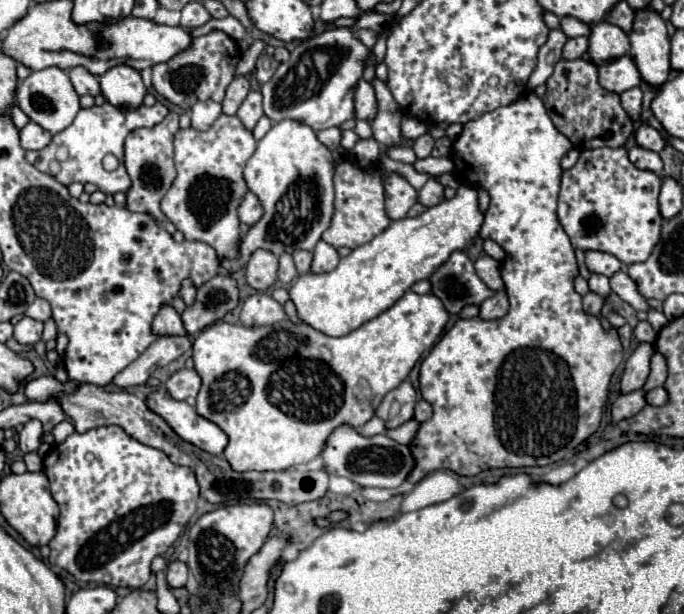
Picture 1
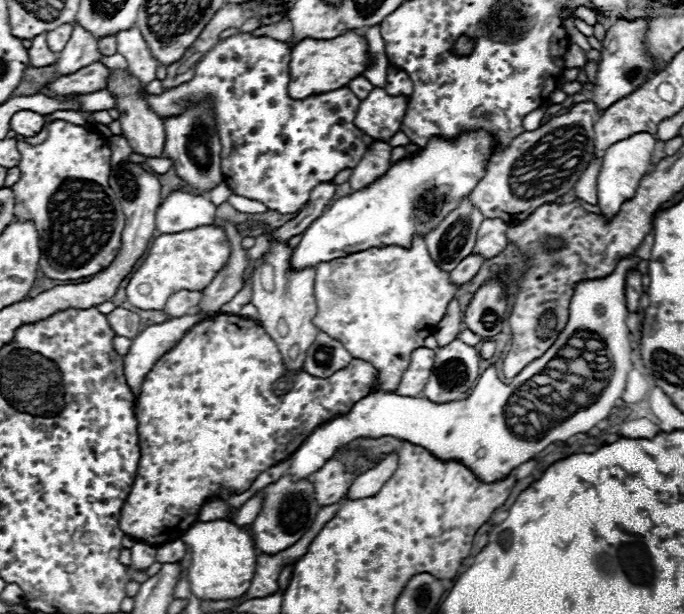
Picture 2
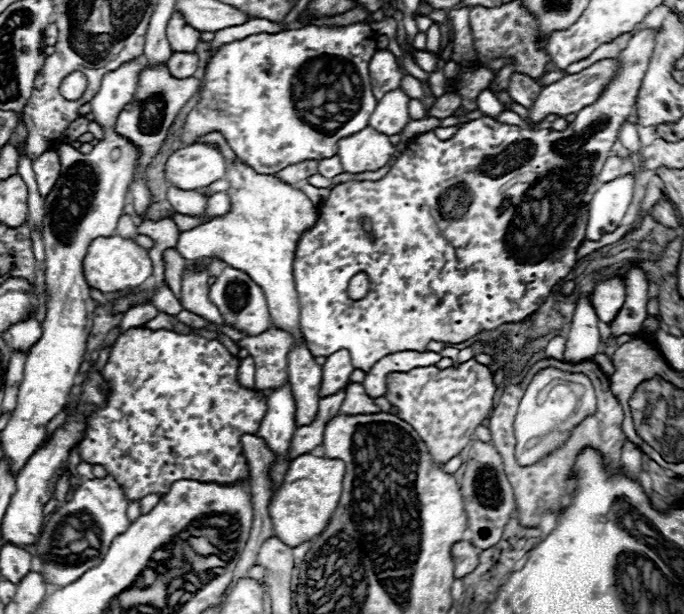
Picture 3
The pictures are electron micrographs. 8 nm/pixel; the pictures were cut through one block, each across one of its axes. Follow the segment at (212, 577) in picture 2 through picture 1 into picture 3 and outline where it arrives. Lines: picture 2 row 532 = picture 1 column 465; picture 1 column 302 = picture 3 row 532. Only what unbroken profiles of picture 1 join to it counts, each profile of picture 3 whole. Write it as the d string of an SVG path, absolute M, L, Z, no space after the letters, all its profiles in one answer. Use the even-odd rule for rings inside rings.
M312 454L298 456L286 476L282 486L276 490L270 502L270 518L274 526L274 536L278 536L290 548L300 546L316 538L328 526L334 510L338 508L342 496L342 478L344 478L344 462L332 458L318 458Z

